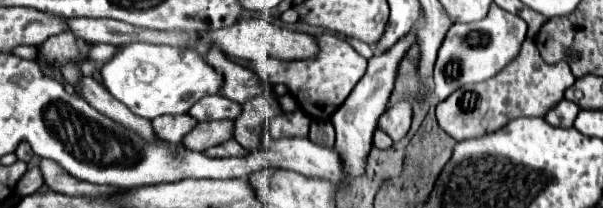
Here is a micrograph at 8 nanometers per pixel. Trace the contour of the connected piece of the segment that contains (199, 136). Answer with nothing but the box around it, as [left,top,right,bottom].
[182,120,234,152]

